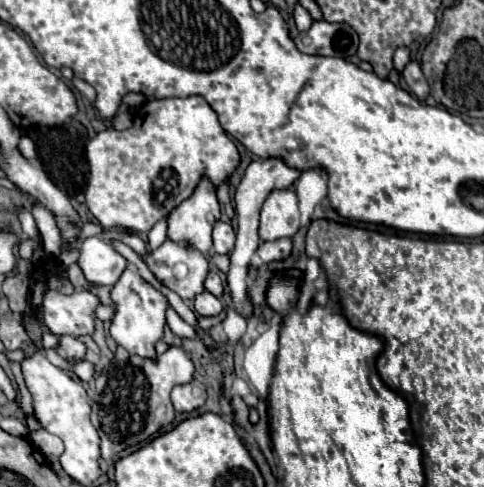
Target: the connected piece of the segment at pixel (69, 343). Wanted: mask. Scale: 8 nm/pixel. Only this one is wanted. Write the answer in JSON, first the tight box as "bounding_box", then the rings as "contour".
{"bounding_box":[56,335,86,361],"contour":[[[60,335],[56,351],[66,361],[80,361],[86,355],[86,345],[72,335]]]}

